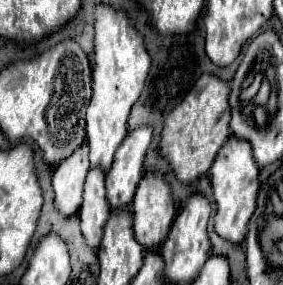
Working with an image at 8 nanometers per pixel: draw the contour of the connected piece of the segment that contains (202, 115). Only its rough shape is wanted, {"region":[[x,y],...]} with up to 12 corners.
{"region":[[203,74],[165,118],[161,152],[181,182],[229,138],[229,84]]}

